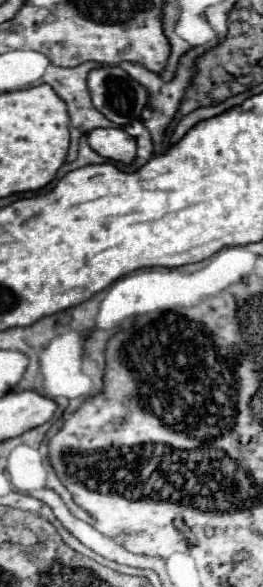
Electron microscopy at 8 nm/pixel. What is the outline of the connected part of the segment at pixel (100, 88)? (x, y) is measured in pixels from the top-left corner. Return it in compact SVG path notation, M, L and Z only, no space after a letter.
M100 67L90 71L88 75L88 89L92 95L94 107L108 117L112 123L128 127L134 121L142 121L142 111L150 105L150 95L144 85L140 85L136 79L132 79L124 69L120 67Z

